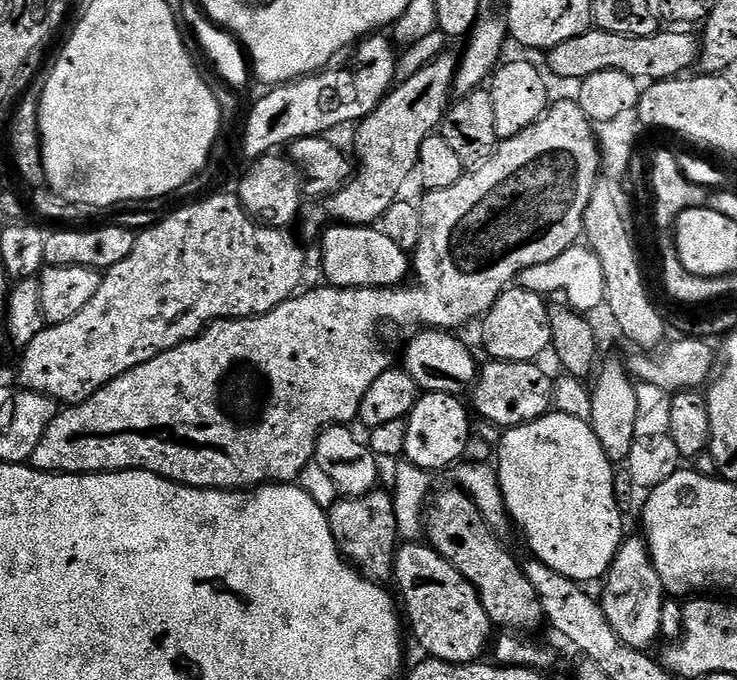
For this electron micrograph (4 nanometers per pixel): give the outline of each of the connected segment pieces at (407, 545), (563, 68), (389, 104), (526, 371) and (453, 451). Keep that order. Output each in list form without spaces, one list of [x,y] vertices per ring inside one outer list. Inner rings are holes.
[[[404,542],[397,547],[395,584],[398,596],[400,591],[399,599],[407,627],[410,632],[412,627],[421,650],[431,659],[451,664],[470,664],[479,661],[487,648],[489,651],[494,625],[482,606],[478,590],[427,543]]]
[[[599,30],[583,32],[578,38],[566,38],[558,46],[547,49],[547,69],[559,76],[584,80],[590,74],[602,70],[622,70],[622,74],[630,74],[641,82],[657,80],[674,80],[683,77],[688,68],[700,59],[700,40],[692,37],[688,30],[667,32],[661,30],[653,36],[627,36],[626,34],[610,34]]]
[[[451,50],[443,51],[414,75],[401,79],[384,97],[384,101],[369,116],[365,116],[355,125],[357,156],[355,159],[358,161],[358,167],[353,171],[352,179],[347,184],[343,184],[338,191],[323,201],[324,212],[329,216],[329,221],[372,226],[380,221],[386,210],[390,210],[393,202],[401,199],[403,192],[400,191],[403,190],[408,175],[410,177],[413,175],[422,142],[426,142],[426,138],[439,129],[444,113],[447,112],[449,103],[453,99],[452,83],[456,77],[457,63],[457,53],[454,54]]]
[[[492,360],[479,369],[474,387],[471,389],[471,407],[475,415],[497,424],[500,430],[517,428],[548,415],[553,407],[553,377],[548,377],[536,362],[506,362]],[[476,407],[476,408],[475,408]],[[477,412],[477,413],[476,413]]]
[[[424,392],[417,395],[416,404],[406,417],[408,426],[403,459],[407,463],[418,466],[423,472],[437,474],[443,468],[451,469],[465,459],[464,451],[472,436],[473,417],[469,405],[465,401],[464,405],[460,398],[454,392]]]

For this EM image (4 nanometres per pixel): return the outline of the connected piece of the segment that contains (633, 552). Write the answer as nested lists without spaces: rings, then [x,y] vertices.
[[[629,535],[625,539],[614,562],[609,566],[607,577],[603,581],[602,603],[606,618],[610,618],[610,626],[614,626],[618,638],[622,638],[622,642],[631,648],[648,650],[655,640],[661,639],[662,606],[666,593],[658,570],[652,565],[648,541],[636,536]]]

